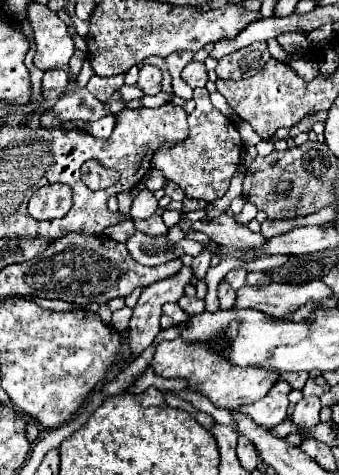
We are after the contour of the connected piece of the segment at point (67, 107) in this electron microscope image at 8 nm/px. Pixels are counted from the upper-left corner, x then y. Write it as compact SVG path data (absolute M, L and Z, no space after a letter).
M78 87L74 93L68 93L62 99L58 99L54 109L46 111L46 115L40 119L40 125L62 127L62 121L74 121L74 119L98 121L106 115L116 115L124 107L126 107L126 101L120 97L118 91L112 95L112 99L108 99L106 103L100 103L88 93L86 87Z

